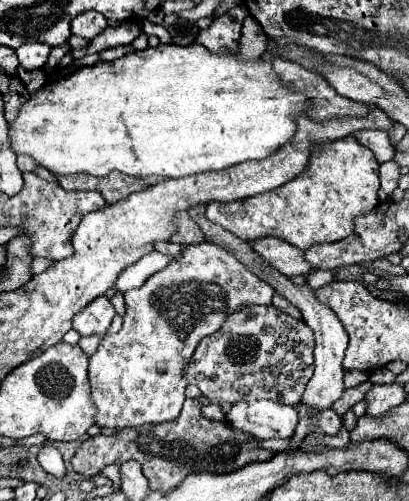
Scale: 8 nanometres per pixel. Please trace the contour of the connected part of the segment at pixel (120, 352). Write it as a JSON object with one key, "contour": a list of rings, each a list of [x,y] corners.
{"contour":[[[202,242],[184,248],[182,258],[170,262],[164,270],[150,276],[140,288],[124,292],[126,314],[118,334],[104,336],[96,354],[90,356],[88,378],[92,386],[92,398],[98,406],[96,424],[102,428],[126,428],[142,424],[160,424],[176,420],[182,410],[186,390],[186,366],[192,358],[198,342],[216,332],[224,320],[240,308],[254,304],[272,304],[274,290],[252,274],[232,252],[218,244]]]}

